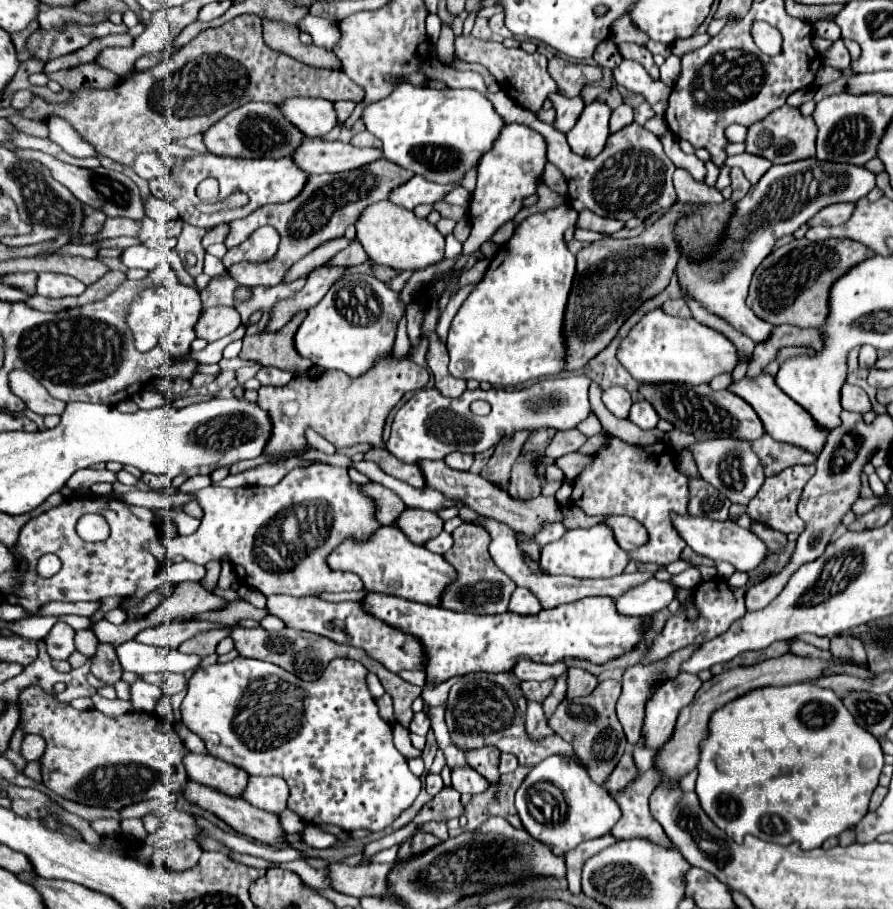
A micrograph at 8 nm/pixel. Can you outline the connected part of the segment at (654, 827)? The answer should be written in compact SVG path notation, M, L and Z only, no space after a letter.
M650 769L638 781L630 783L624 791L614 795L622 809L622 817L616 823L616 827L612 829L612 835L616 839L642 837L664 849L674 845L666 837L660 823L656 823L656 819L650 815L650 809L648 809L648 797L656 789L656 783L660 783L660 779L662 779L662 771Z

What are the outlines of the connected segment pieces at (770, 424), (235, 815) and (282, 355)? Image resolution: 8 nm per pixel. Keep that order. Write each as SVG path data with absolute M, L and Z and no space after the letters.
M760 373L758 377L744 377L736 383L728 385L730 393L736 393L738 397L746 399L748 405L752 405L752 409L756 411L756 415L760 417L764 431L768 435L772 435L776 441L784 441L784 443L792 443L792 445L800 445L806 451L812 453L820 453L824 447L824 439L826 439L826 431L820 431L816 427L816 423L812 423L812 417L808 415L808 411L804 411L798 403L794 403L774 381L774 375L770 373Z
M190 779L182 787L182 797L188 803L192 803L192 805L204 809L204 811L214 813L218 819L228 823L236 833L240 833L244 837L250 837L254 841L260 841L260 843L266 843L266 845L274 845L274 847L288 847L288 843L284 841L284 831L280 827L278 815L266 815L266 811L260 811L260 809L252 807L248 801L244 801L240 797L224 795L220 791L214 791L208 785L202 785L202 783L196 783L196 781L190 781Z
M306 313L294 315L294 319L284 327L284 331L278 331L276 335L256 333L252 337L244 337L240 359L256 361L262 367L278 367L292 375L308 371L312 363L304 359L294 347L294 335L300 323L304 321L304 317Z

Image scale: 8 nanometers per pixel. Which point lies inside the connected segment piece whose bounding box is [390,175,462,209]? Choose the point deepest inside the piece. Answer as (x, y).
(418, 190)

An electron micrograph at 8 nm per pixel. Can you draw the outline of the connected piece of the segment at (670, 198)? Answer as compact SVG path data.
M440 61L426 63L424 71L430 79L444 81L446 85L450 85L454 89L458 87L458 89L480 91L482 95L486 95L490 99L494 111L502 117L504 123L522 123L522 125L534 129L536 133L540 133L548 147L548 161L554 163L568 181L568 199L576 211L590 209L592 213L602 215L602 217L614 217L614 219L628 221L632 217L650 217L650 213L654 213L654 211L662 213L676 203L676 191L672 185L672 173L676 167L666 157L660 139L654 133L650 133L648 129L644 129L642 125L630 123L628 127L620 129L618 133L612 133L608 137L606 147L602 149L602 153L598 157L594 157L594 159L578 157L570 151L564 133L538 121L532 111L522 109L516 101L512 101L508 95L504 95L504 91L486 93L488 87L484 85L484 79L478 73L458 71L458 69L442 65Z

